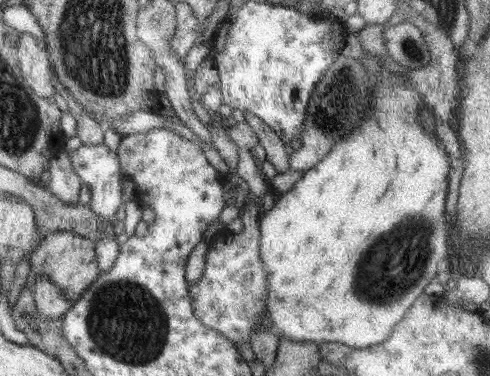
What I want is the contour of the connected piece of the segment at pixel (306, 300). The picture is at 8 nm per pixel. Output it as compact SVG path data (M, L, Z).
M387 70L381 72L380 86L370 89L368 104L372 110L356 126L356 130L339 140L336 140L332 150L324 156L324 160L314 165L314 168L303 173L302 178L285 193L282 193L270 211L264 212L259 218L260 256L268 274L268 291L266 291L266 314L274 328L274 332L281 338L296 340L300 343L340 343L346 346L363 349L380 344L392 334L394 326L404 318L413 302L424 293L424 288L436 280L438 269L448 261L448 222L444 218L446 196L448 194L448 174L450 170L450 156L444 148L440 138L431 135L420 124L420 109L427 106L422 100L420 92L412 89L404 82L402 76L391 74Z

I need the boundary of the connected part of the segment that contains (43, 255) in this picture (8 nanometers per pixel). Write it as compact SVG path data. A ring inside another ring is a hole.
M52 232L47 234L36 250L30 254L30 268L35 276L46 276L56 284L64 298L73 303L77 301L84 290L98 278L101 270L96 262L95 242L78 236L74 232Z

